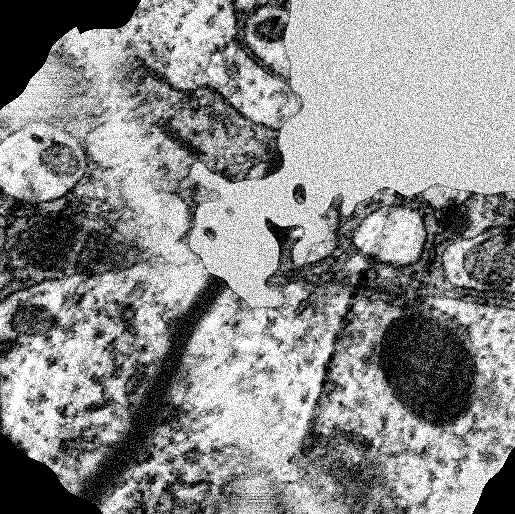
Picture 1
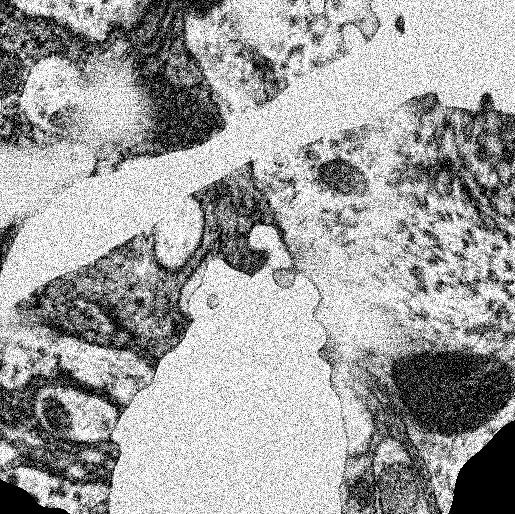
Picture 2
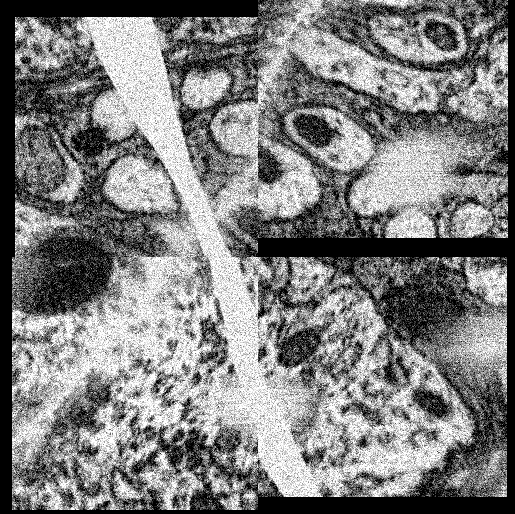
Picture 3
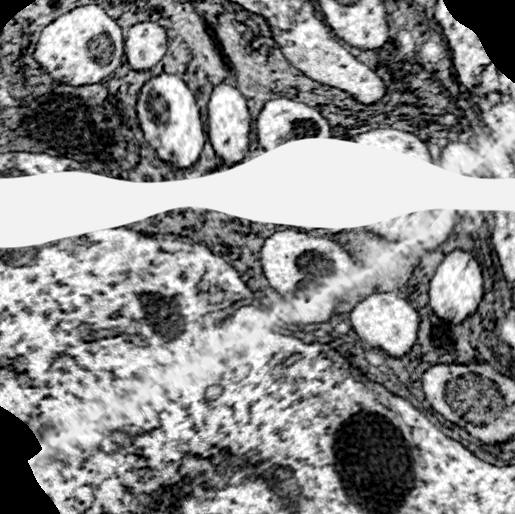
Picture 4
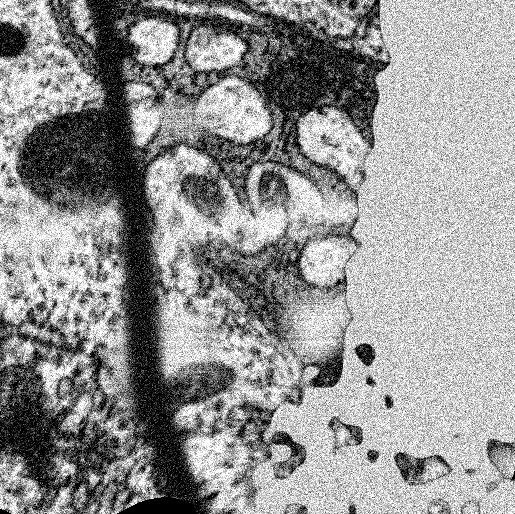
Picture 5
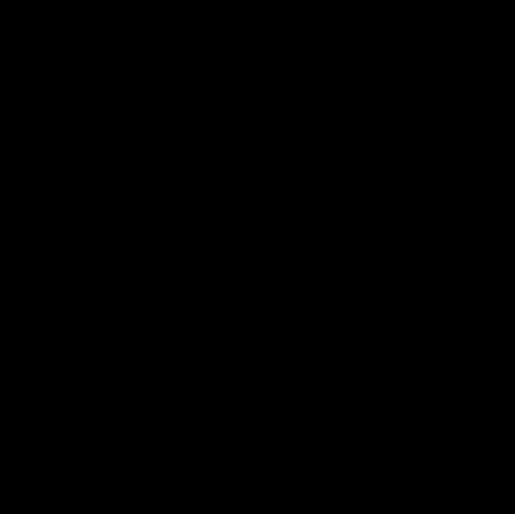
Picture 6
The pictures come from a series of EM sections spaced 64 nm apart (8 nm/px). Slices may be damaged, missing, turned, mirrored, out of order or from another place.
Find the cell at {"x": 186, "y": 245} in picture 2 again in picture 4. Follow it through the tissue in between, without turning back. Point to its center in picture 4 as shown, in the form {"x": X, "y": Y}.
{"x": 169, "y": 117}

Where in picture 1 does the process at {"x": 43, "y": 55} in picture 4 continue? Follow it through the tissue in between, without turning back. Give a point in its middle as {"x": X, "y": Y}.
{"x": 38, "y": 163}

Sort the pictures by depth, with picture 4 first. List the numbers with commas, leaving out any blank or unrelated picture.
4, 1, 3, 5, 2

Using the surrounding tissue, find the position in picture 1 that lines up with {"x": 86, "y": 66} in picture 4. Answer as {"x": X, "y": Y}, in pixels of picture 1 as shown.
{"x": 44, "y": 180}

